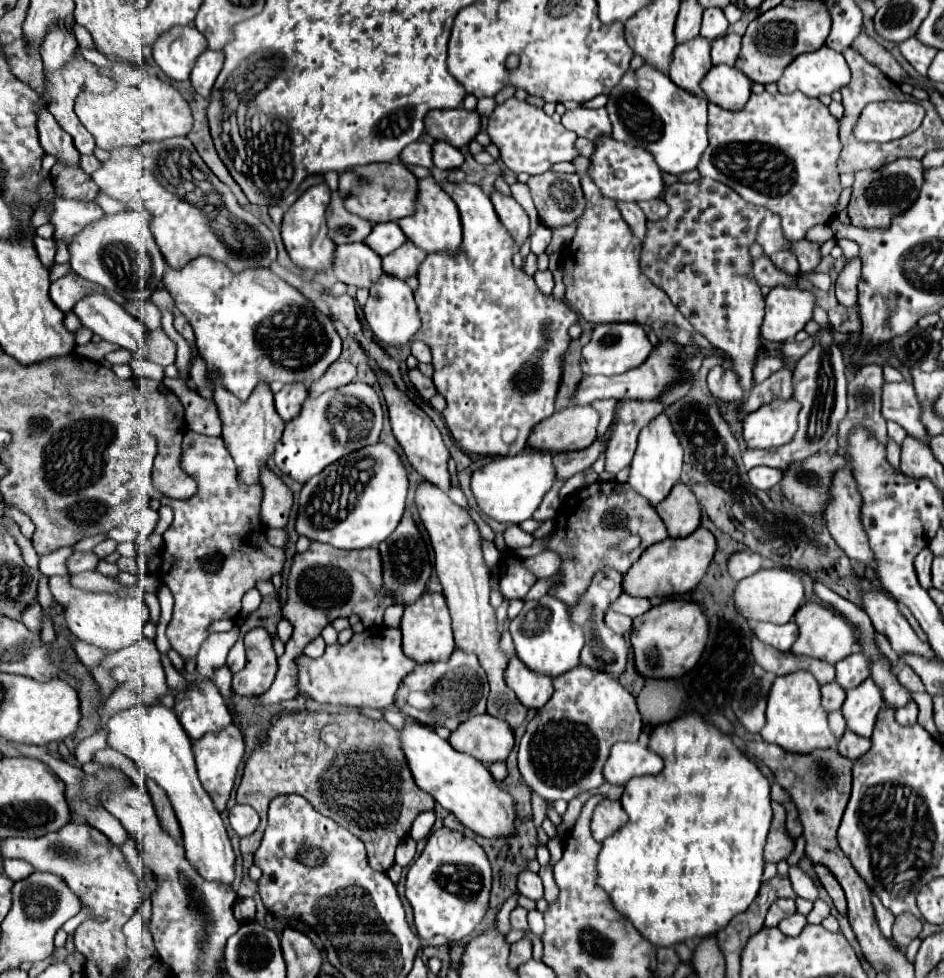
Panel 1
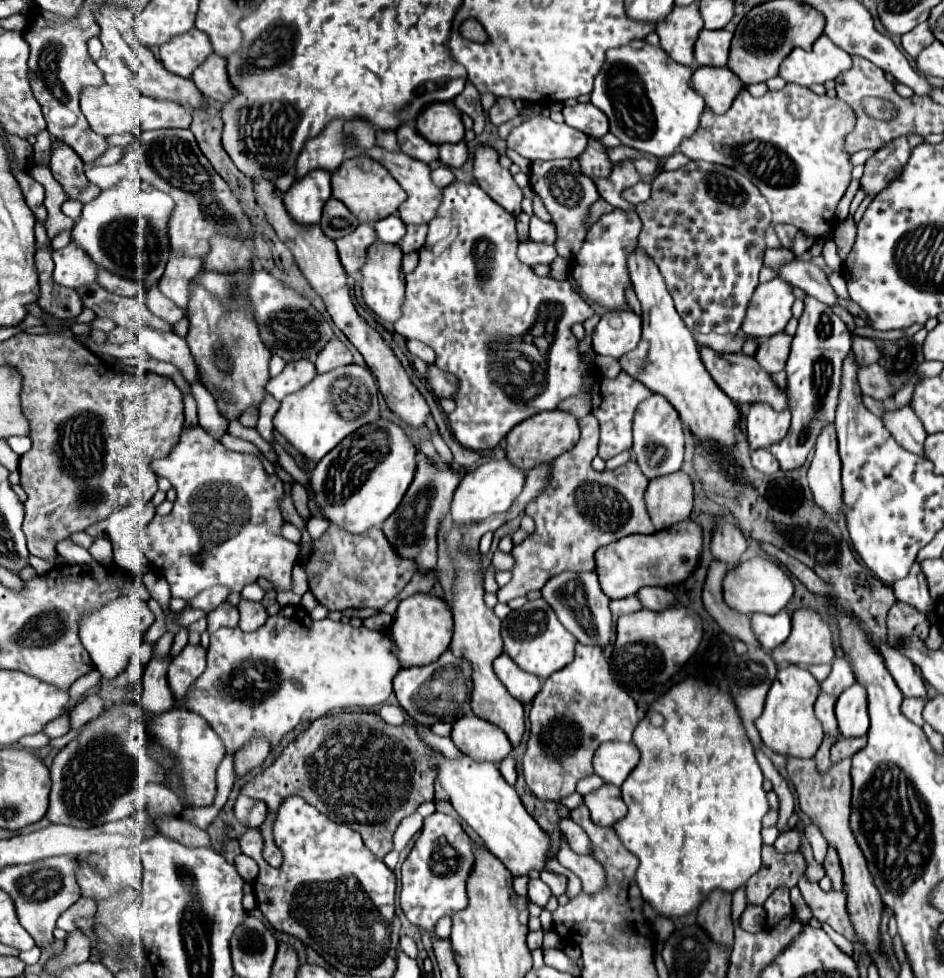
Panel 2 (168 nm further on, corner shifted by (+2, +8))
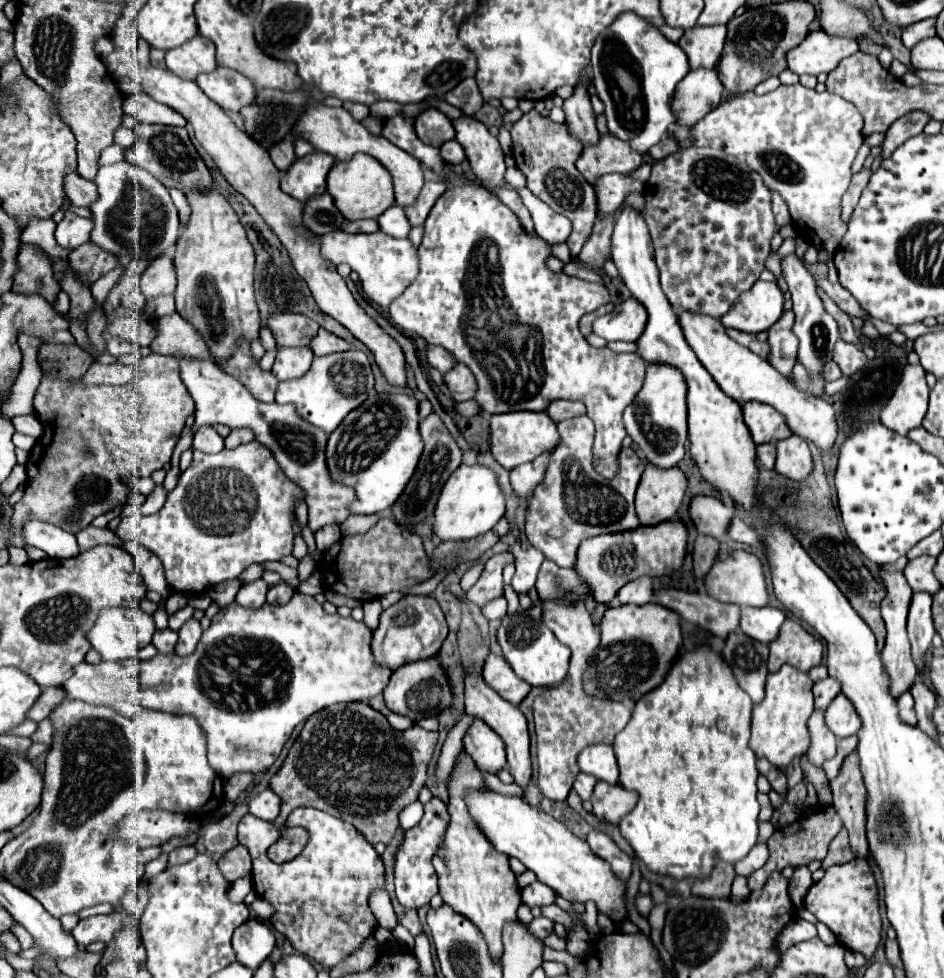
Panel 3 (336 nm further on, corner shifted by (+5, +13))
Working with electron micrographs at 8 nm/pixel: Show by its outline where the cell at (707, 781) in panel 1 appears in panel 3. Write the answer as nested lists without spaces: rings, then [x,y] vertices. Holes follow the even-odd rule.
[[[697,646],[691,652],[685,652],[671,668],[671,672],[667,672],[663,684],[659,684],[659,688],[653,688],[651,692],[647,692],[647,696],[643,696],[635,708],[633,708],[633,716],[627,724],[627,728],[623,728],[623,732],[619,732],[619,736],[613,742],[613,750],[617,756],[617,764],[619,764],[619,786],[627,788],[627,790],[635,790],[639,794],[639,802],[637,806],[623,816],[623,820],[619,822],[621,834],[623,838],[631,844],[631,848],[635,850],[635,854],[647,864],[649,870],[659,872],[659,874],[671,874],[677,880],[681,878],[705,878],[711,874],[715,860],[713,856],[717,854],[721,860],[735,864],[737,860],[745,858],[749,854],[749,850],[755,846],[757,842],[757,814],[759,814],[759,802],[757,802],[757,776],[759,770],[755,766],[757,758],[749,748],[749,726],[751,726],[751,710],[753,710],[753,702],[747,696],[747,692],[743,692],[735,680],[735,676],[731,676],[731,668],[727,668],[727,662],[723,660],[721,654],[715,654],[709,646]]]

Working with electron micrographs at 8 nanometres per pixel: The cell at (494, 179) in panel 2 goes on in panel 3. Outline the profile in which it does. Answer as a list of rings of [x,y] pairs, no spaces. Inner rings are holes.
[[[463,114],[461,118],[453,120],[453,126],[457,132],[455,140],[463,146],[467,160],[471,162],[471,168],[481,184],[503,186],[505,162],[499,140],[491,136],[487,126],[473,116]]]

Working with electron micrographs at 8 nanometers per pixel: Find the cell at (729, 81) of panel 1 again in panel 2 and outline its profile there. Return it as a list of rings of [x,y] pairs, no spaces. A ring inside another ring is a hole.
[[[698,67],[692,73],[692,87],[706,99],[714,113],[730,109],[734,97],[742,91],[742,81],[728,67]]]

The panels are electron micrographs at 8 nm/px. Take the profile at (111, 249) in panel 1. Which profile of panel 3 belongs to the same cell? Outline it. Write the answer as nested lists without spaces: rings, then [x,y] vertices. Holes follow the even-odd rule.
[[[121,160],[101,166],[95,184],[99,188],[99,200],[91,204],[95,222],[91,240],[97,246],[113,252],[123,264],[129,264],[133,258],[145,258],[151,262],[175,244],[179,236],[177,208],[169,196],[169,190],[155,176],[129,160]]]

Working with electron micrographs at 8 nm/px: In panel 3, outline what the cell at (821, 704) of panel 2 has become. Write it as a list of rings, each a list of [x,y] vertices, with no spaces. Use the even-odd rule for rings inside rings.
[[[817,710],[811,714],[807,730],[809,730],[809,748],[805,756],[813,766],[821,766],[825,760],[835,756],[837,738],[833,732],[829,732],[829,728],[825,726],[825,716]]]

